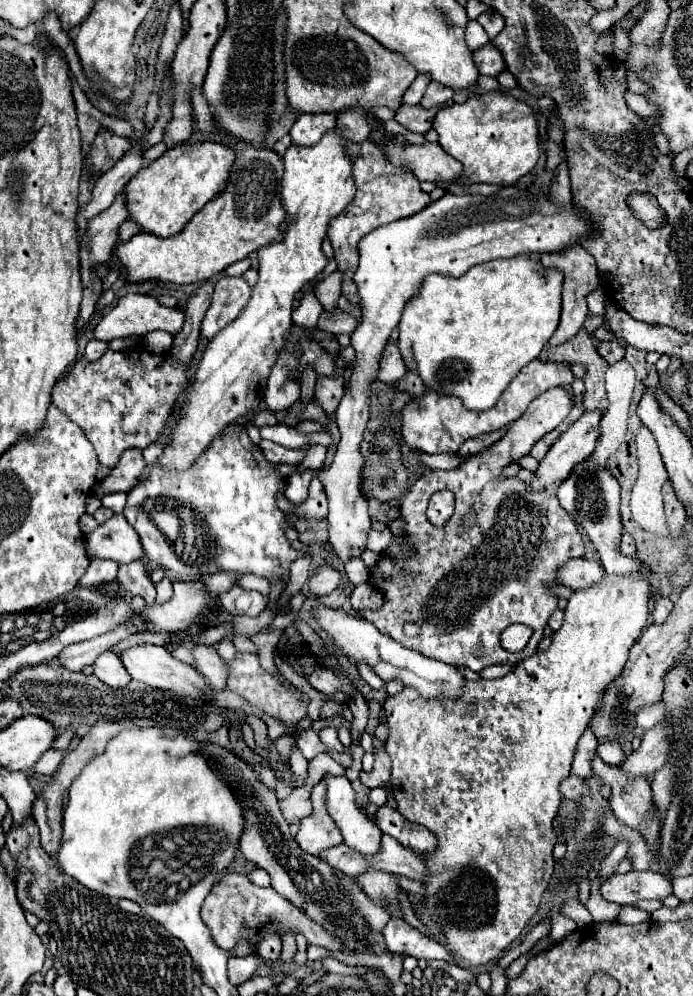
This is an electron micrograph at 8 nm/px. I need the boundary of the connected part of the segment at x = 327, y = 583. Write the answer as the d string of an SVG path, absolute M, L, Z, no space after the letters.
M322 566L322 568L308 580L308 590L310 590L316 598L320 598L320 596L330 594L330 592L338 586L338 582L340 582L340 574L338 574L334 568L330 568L330 566Z

